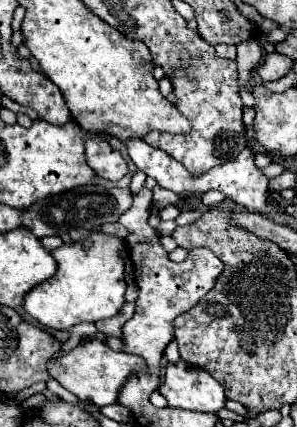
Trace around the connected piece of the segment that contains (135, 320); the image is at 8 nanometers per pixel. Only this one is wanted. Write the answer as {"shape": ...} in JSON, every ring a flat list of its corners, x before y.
{"shape":[[143,187,139,193,133,195,131,209,127,209,119,217,119,223,129,231,125,243,135,263,135,279,139,287,139,297,135,301,137,305,135,315,123,325,123,341,125,341,125,351,143,357,149,367,149,375,157,377,163,351,175,339,175,325,173,325,175,317,199,303,199,299,215,285,219,273,223,271,223,263,209,247,191,249,185,261,181,263,171,261,169,253,161,245,161,237,157,229,153,229,147,221,149,207,151,207,151,189]]}

